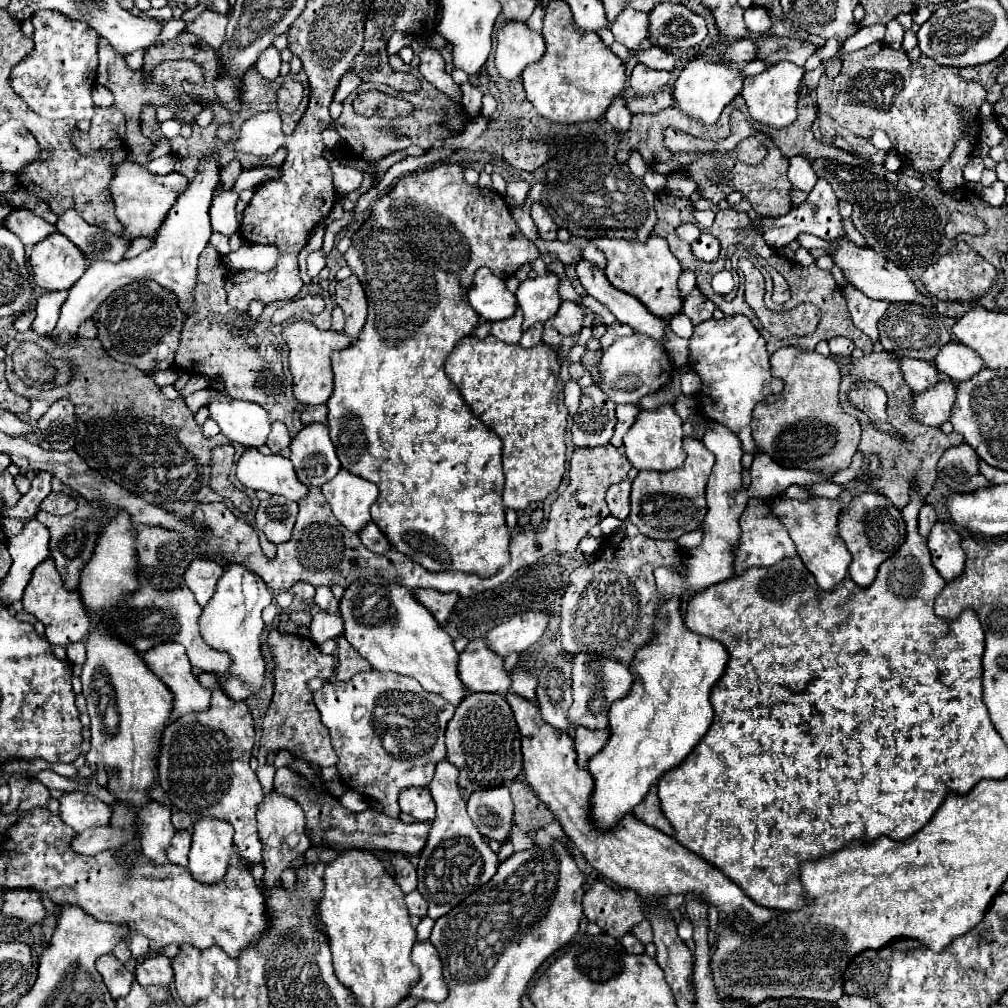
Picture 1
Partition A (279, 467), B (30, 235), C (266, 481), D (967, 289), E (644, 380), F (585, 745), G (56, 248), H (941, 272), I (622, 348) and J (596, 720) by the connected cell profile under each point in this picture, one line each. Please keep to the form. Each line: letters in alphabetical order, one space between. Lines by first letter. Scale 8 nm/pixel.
A C
B
D H
E I
F
G
J

